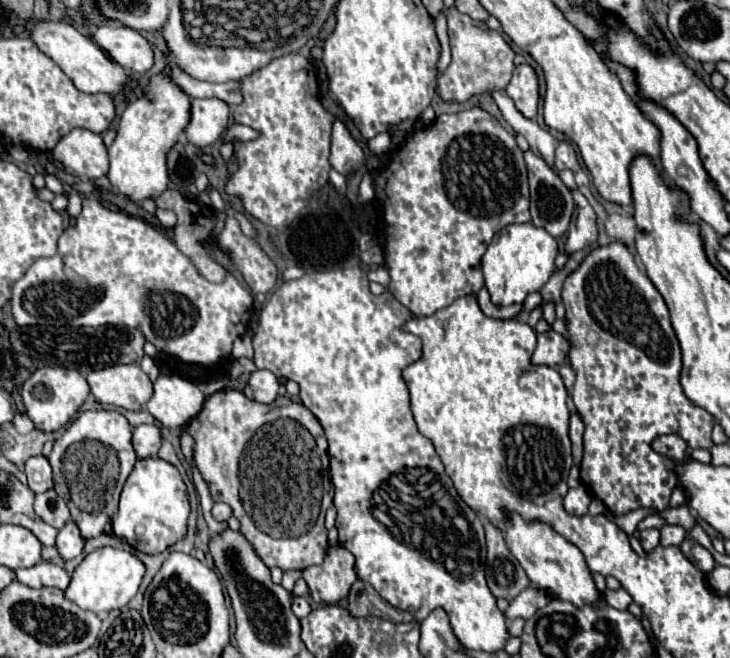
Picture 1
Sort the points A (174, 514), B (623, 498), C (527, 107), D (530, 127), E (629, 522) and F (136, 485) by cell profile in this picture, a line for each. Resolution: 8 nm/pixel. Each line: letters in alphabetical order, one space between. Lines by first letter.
A F
B
C
D
E

